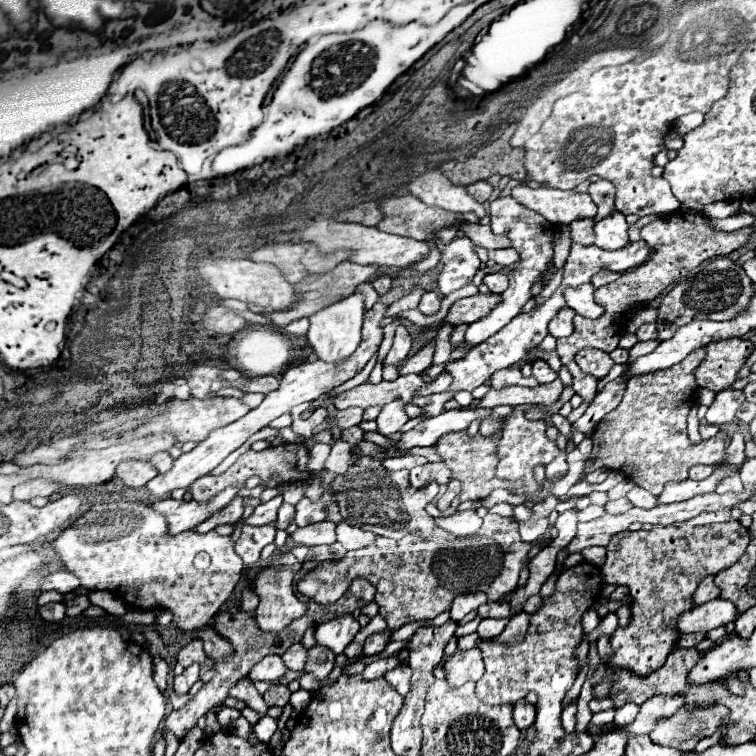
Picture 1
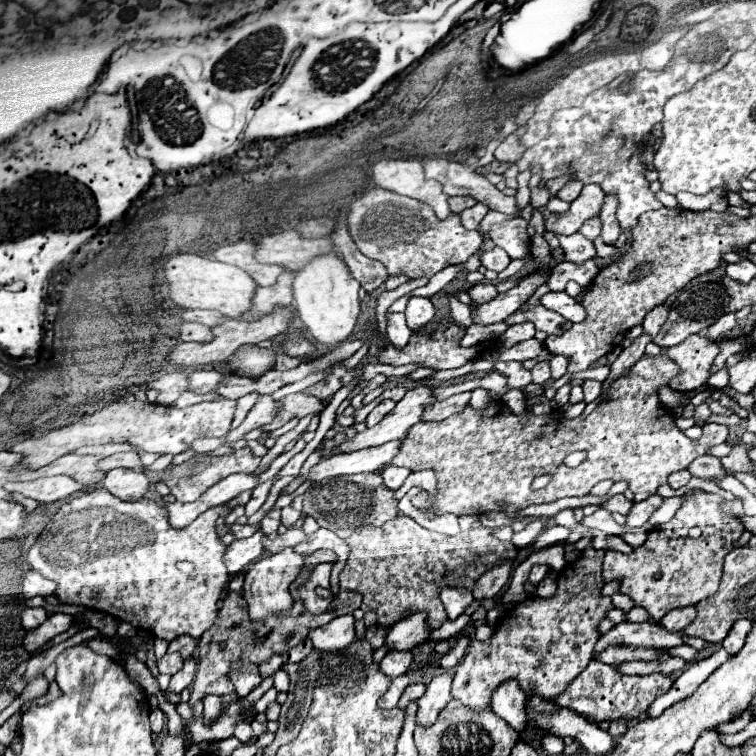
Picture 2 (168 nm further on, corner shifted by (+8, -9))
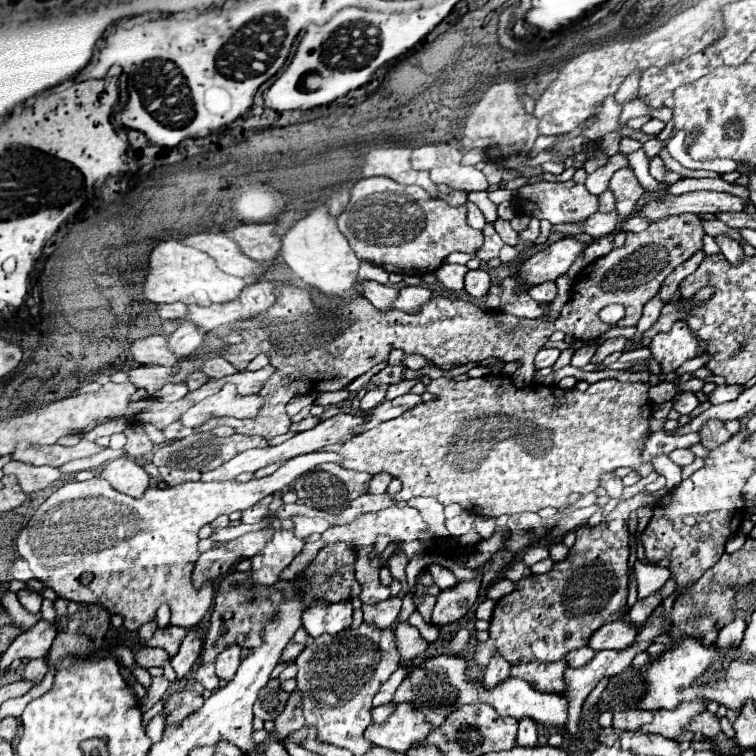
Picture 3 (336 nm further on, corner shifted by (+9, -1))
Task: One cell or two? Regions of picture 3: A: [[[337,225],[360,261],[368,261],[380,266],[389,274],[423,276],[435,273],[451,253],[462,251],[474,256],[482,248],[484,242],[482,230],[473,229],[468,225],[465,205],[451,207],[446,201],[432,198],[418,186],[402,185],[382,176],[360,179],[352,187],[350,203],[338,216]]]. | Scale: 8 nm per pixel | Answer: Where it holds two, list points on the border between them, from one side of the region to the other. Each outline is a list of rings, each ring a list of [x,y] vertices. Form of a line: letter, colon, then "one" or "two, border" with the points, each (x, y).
A: one

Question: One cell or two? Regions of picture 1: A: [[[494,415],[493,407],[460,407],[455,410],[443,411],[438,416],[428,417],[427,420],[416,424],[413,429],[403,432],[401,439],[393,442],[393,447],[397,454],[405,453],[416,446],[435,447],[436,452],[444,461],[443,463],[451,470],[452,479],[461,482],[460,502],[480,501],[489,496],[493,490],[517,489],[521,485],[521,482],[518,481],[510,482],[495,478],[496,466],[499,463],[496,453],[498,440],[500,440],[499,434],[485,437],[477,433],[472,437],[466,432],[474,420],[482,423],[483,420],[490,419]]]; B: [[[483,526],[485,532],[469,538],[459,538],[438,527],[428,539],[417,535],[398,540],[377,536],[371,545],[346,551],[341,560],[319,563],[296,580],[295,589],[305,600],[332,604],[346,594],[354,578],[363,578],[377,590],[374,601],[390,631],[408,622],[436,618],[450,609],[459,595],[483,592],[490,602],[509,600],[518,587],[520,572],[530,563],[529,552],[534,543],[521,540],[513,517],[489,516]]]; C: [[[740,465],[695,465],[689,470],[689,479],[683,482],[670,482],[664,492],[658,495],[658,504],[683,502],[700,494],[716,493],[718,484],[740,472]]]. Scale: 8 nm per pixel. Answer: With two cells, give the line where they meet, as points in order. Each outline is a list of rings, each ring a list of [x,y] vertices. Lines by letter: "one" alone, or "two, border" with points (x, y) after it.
A: two, border (465, 431), (445, 433), (435, 446)
B: one
C: two, border (715, 467), (702, 480), (689, 479)

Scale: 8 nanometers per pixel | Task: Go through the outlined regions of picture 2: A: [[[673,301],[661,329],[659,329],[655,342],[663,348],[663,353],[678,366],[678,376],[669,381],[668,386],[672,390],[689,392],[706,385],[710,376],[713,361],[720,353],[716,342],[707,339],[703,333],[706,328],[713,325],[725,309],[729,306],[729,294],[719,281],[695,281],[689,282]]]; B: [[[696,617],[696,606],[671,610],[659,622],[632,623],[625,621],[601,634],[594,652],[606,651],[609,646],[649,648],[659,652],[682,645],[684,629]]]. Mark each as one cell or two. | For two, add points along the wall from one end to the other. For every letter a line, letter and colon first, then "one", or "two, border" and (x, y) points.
A: two, border (702, 333), (690, 334), (681, 342), (663, 351)
B: two, border (658, 622), (666, 631), (683, 631)

